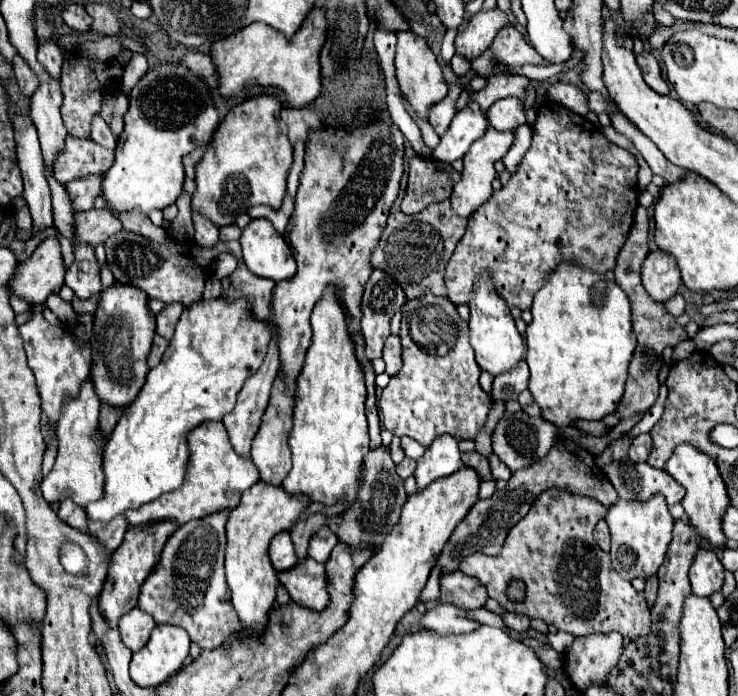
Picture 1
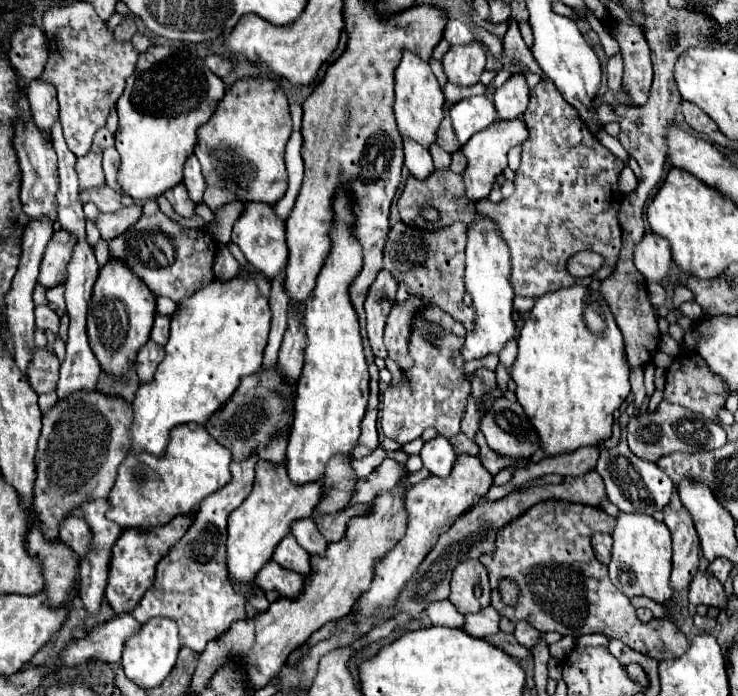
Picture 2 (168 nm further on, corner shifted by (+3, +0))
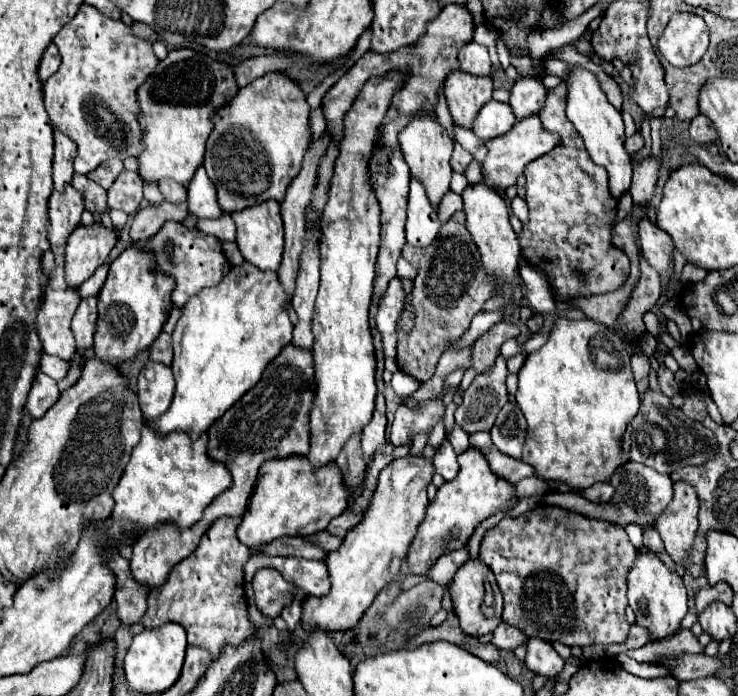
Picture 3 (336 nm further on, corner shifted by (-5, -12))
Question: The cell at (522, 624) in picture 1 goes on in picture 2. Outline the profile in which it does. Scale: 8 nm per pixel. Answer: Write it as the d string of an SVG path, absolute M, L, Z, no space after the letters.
M520 622L520 624L516 624L516 632L514 632L514 636L516 636L516 640L522 644L522 646L526 646L528 650L532 650L536 644L538 644L538 640L540 640L540 632L536 632L536 628L532 628L530 624L524 624L524 622Z

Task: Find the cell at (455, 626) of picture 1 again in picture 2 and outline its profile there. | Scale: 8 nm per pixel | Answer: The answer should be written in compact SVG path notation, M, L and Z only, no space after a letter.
M488 606L484 608L484 612L478 612L478 614L472 614L472 616L466 616L466 626L464 630L470 634L470 636L490 636L490 634L496 634L500 628L500 614Z

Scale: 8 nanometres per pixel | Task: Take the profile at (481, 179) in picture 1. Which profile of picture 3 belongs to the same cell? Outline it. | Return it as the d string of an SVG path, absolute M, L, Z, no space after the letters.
M532 116L528 120L518 120L510 132L486 142L488 156L482 162L482 184L486 184L488 188L492 186L492 188L502 188L502 190L506 190L508 186L514 186L518 172L522 172L524 166L532 162L534 158L550 152L556 144L558 144L558 136L546 132L538 116Z

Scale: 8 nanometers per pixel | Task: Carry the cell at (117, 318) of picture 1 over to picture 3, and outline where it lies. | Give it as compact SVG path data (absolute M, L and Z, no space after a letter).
M140 248L124 250L110 264L108 278L98 294L98 322L94 334L96 356L118 368L148 350L156 336L160 336L172 308L172 288L174 280L156 270L152 256L144 254Z

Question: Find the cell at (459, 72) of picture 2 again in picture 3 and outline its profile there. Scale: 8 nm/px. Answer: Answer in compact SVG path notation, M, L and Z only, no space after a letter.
M454 70L444 82L444 94L454 118L454 124L472 128L474 116L492 100L492 78L472 76L464 70Z

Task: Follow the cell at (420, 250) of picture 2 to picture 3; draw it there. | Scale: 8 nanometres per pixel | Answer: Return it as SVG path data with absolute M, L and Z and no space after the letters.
M500 320L496 322L488 332L484 332L472 346L472 368L476 370L476 374L484 374L492 368L492 364L496 362L496 356L500 354L500 346L508 340L508 338L516 338L520 334L518 326L514 322L506 322Z

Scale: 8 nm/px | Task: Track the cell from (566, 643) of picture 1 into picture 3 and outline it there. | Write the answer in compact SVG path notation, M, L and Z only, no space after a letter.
M680 630L668 638L662 640L652 640L646 646L638 648L638 650L626 650L626 654L638 662L650 662L654 664L658 656L668 658L668 654L672 656L680 656L684 652L690 654L698 654L704 652L704 646L698 642L698 638L690 632L690 630Z

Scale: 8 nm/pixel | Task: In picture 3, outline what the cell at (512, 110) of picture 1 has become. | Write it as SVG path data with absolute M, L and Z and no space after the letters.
M518 78L510 90L510 106L516 120L538 114L538 110L544 106L544 100L546 88L542 86L540 78Z

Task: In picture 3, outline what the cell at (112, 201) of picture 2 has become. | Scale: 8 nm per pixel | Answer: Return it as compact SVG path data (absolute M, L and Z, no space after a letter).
M74 174L72 186L82 194L84 206L86 206L90 212L92 212L92 210L98 212L98 214L110 212L108 202L106 202L106 190L104 190L102 186L98 186L96 182L88 180L88 178L82 176L82 174Z

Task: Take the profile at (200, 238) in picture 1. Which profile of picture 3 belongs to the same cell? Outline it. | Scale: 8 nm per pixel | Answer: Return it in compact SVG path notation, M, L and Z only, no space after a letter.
M160 180L158 188L164 194L166 202L170 202L170 204L182 204L182 202L186 202L188 192L186 192L184 186L180 186L180 184L172 182L172 180Z

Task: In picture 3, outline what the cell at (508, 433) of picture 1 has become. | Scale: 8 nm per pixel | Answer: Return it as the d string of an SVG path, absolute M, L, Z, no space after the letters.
M508 402L500 410L500 414L490 430L490 436L492 436L494 446L502 454L512 456L512 458L522 456L522 448L524 448L524 440L526 440L526 420L524 420L524 414L520 412L520 408L516 406L516 402Z

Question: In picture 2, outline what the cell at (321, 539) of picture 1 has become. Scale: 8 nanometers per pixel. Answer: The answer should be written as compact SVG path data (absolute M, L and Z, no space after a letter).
M312 518L306 520L296 520L292 524L292 536L298 540L298 544L308 550L310 554L324 554L328 542L324 540L324 536L318 532L316 524Z

